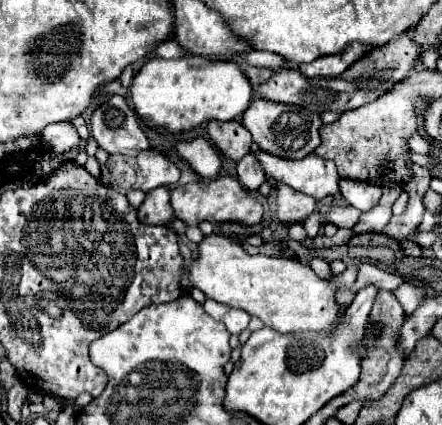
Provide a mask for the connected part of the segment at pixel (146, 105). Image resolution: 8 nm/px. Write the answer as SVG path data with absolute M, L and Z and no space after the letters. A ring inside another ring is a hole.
M198 55L180 59L154 57L134 75L130 95L136 113L146 125L180 133L210 119L230 121L240 117L252 101L252 85L236 61L212 61Z

